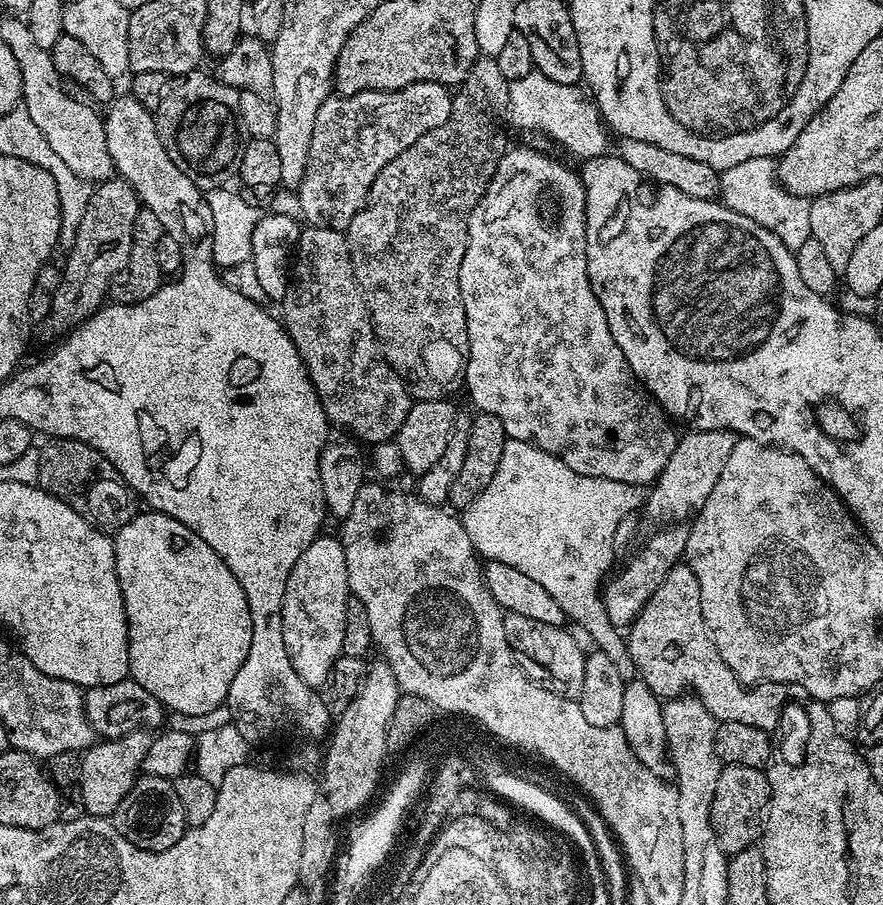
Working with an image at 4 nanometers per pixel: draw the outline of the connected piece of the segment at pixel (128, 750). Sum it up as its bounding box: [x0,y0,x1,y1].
[80,730,153,818]

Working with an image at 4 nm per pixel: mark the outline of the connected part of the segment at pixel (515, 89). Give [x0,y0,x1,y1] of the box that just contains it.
[508,70,609,161]

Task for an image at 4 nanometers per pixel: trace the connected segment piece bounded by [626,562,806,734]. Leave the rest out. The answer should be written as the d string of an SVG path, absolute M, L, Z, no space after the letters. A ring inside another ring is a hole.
M681 562L666 574L662 586L654 590L654 598L638 614L626 632L628 659L636 667L635 675L658 698L675 698L691 693L710 710L717 722L746 722L746 726L758 726L769 734L779 729L784 703L788 696L803 701L806 693L793 684L745 686L722 662L722 654L714 646L702 618L702 594L698 590L698 578L687 562Z

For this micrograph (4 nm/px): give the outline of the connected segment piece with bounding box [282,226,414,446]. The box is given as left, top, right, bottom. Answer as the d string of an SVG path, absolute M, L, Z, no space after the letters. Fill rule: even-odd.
M308 226L301 231L300 243L290 265L290 279L282 307L282 323L294 346L298 346L298 354L326 410L329 425L336 427L337 424L345 428L349 437L368 446L392 440L402 422L406 422L406 414L413 406L414 397L408 391L405 377L393 370L376 340L370 310L364 301L364 291L360 289L354 274L352 247L348 245L348 237L341 229Z

